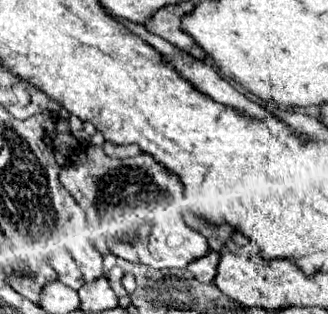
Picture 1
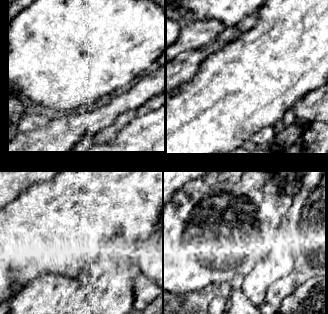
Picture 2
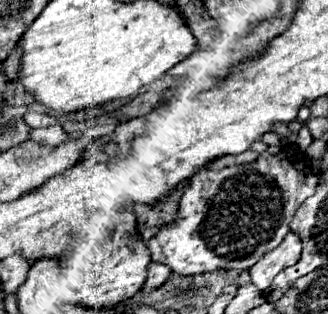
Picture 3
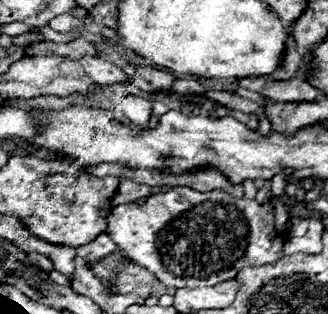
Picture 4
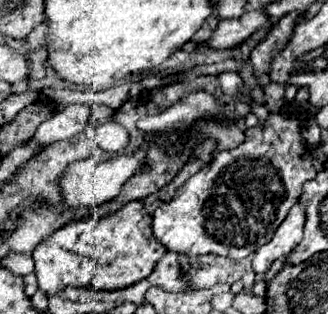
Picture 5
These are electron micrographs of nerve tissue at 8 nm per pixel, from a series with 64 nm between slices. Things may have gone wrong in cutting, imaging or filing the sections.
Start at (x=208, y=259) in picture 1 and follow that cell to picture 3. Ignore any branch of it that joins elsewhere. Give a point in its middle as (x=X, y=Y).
(x=156, y=275)

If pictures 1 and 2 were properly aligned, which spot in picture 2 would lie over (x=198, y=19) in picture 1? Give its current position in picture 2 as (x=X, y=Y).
(x=159, y=30)

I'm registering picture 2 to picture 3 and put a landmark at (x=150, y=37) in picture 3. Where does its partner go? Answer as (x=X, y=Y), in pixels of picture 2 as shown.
(x=145, y=22)

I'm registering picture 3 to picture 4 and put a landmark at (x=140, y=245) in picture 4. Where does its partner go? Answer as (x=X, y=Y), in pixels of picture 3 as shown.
(x=195, y=249)

